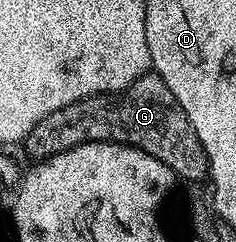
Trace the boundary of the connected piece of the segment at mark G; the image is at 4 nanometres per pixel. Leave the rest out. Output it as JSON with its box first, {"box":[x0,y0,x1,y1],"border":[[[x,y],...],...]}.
{"box":[24,72,208,184],"border":[[[153,72],[142,74],[127,90],[109,96],[85,98],[52,112],[52,116],[44,116],[44,120],[40,120],[40,124],[36,124],[36,128],[32,128],[32,132],[24,139],[24,147],[28,153],[35,154],[35,159],[42,160],[59,150],[79,146],[82,142],[123,142],[126,146],[134,146],[137,150],[148,152],[148,156],[156,156],[160,164],[168,167],[179,179],[187,178],[190,184],[205,179],[208,174],[206,153],[188,116],[180,104],[176,104],[176,96],[168,92],[168,84],[164,84],[160,75]]]}

